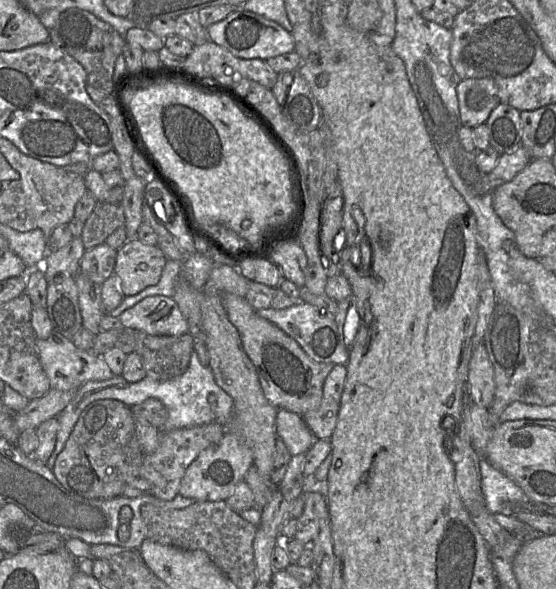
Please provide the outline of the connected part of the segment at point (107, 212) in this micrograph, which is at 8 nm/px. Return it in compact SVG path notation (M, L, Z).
M97 202L80 236L85 250L105 243L106 239L124 223L125 216L121 203Z

